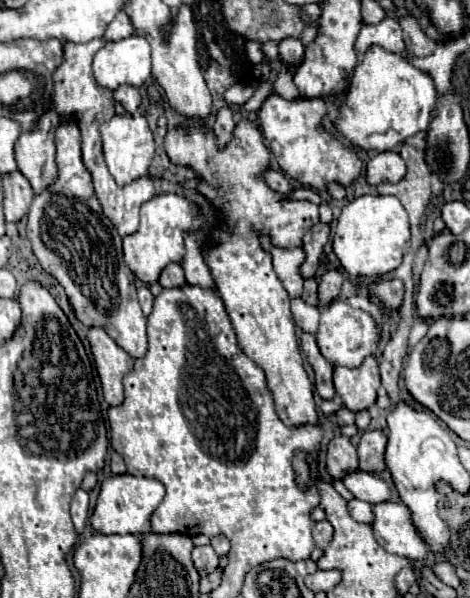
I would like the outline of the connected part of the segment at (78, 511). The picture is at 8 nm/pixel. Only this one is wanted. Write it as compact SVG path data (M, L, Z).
M78 489L74 493L70 513L72 513L72 521L74 521L78 535L82 535L84 527L86 527L86 519L88 519L88 493L84 489Z

